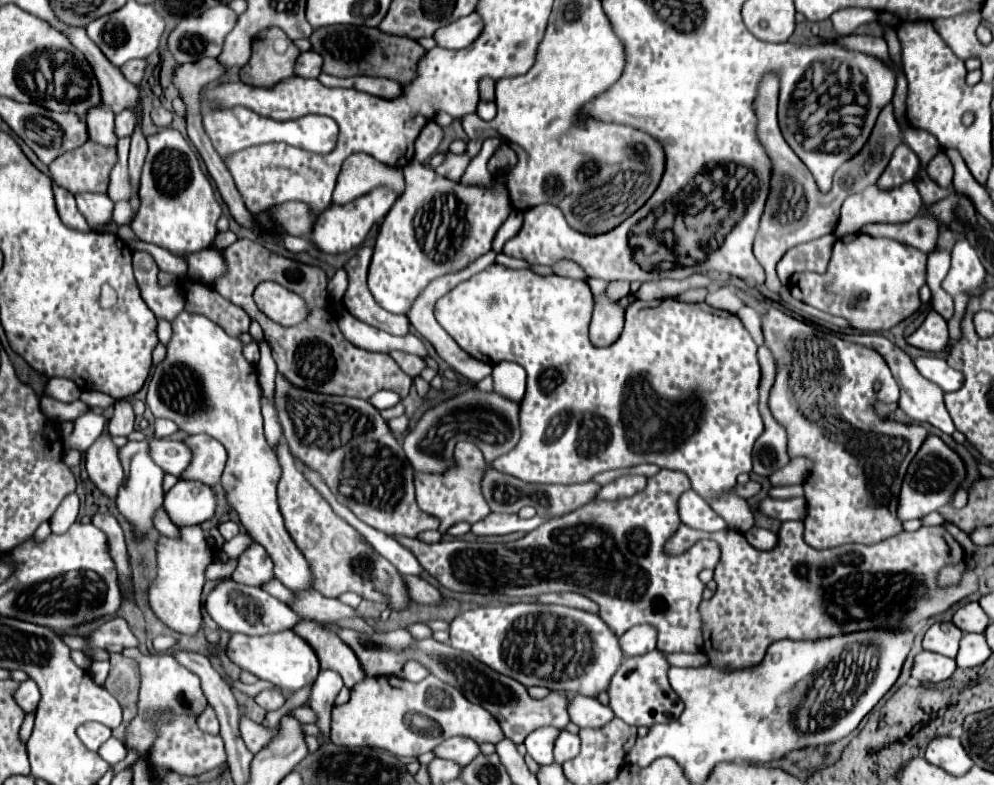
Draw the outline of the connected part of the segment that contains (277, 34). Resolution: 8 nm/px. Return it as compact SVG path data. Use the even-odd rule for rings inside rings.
M269 27L251 41L251 59L239 69L239 79L249 85L271 87L293 75L293 63L301 51L277 27Z

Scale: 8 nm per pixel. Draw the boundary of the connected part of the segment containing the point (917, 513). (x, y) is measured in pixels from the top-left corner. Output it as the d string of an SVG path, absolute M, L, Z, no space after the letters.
M929 435L925 445L919 449L915 459L911 461L907 475L901 483L897 517L901 517L901 521L921 519L921 517L929 515L931 511L937 511L941 505L949 503L949 499L957 491L957 487L963 483L963 479L965 479L965 465L961 461L961 457L953 449L949 449L939 437Z

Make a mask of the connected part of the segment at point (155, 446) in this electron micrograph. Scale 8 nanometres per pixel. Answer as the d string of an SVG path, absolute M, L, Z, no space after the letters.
M149 439L149 455L163 471L175 477L179 477L191 461L189 447L171 439Z

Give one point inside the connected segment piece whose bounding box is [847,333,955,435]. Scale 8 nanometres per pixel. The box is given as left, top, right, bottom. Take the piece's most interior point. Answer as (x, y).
(921, 400)

